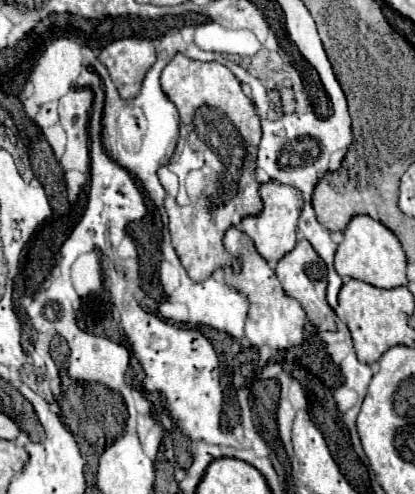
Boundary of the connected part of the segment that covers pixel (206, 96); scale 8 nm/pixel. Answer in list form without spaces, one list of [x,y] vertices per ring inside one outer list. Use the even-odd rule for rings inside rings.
[[[176,53],[172,61],[162,71],[162,89],[170,97],[170,101],[180,111],[180,129],[186,129],[184,135],[188,135],[188,145],[194,147],[194,151],[204,153],[204,167],[200,169],[200,191],[196,191],[194,201],[188,205],[178,205],[176,197],[166,195],[164,209],[170,219],[170,235],[172,245],[188,271],[192,281],[204,281],[214,273],[214,269],[224,265],[234,265],[234,257],[226,253],[222,245],[224,231],[232,225],[238,225],[242,217],[256,215],[262,211],[262,199],[258,193],[258,181],[254,175],[254,161],[256,161],[256,149],[260,141],[260,117],[254,109],[254,103],[242,93],[240,81],[234,77],[234,73],[218,63],[218,61],[194,61],[186,57],[184,53]]]

